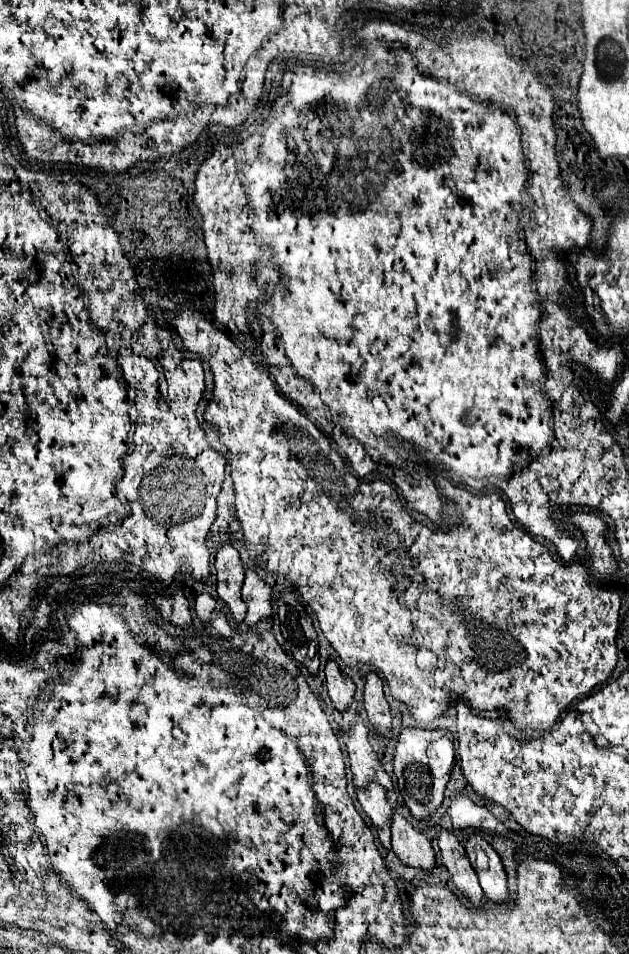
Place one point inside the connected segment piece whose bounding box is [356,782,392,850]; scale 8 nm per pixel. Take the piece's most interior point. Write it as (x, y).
(373, 800)

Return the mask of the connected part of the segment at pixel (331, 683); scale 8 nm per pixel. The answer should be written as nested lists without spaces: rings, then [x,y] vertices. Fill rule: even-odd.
[[[328,662],[326,664],[326,686],[328,686],[328,696],[334,704],[336,710],[344,712],[350,708],[352,700],[354,700],[354,692],[356,686],[352,682],[352,678],[348,678],[336,662]]]

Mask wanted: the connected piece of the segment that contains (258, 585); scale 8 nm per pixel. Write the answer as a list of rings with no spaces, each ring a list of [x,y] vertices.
[[[246,568],[246,580],[242,588],[242,598],[248,604],[248,614],[246,614],[246,624],[254,626],[260,620],[266,620],[272,614],[270,606],[270,586],[258,578],[258,574],[250,568]]]

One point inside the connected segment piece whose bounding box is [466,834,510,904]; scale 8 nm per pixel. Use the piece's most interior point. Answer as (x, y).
(486, 862)

